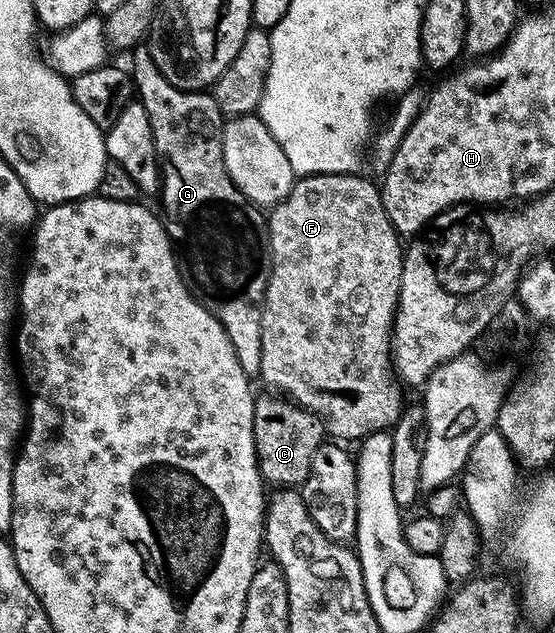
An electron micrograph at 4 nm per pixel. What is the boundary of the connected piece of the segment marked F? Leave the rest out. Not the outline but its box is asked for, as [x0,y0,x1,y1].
[258,173,405,440]

